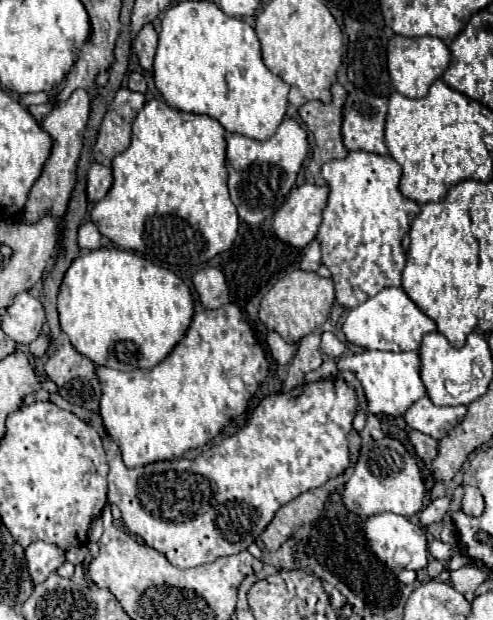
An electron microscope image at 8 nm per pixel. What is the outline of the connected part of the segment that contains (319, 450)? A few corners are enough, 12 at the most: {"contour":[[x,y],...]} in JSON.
{"contour":[[339,378],[267,396],[197,458],[127,468],[109,504],[193,568],[349,466]]}

